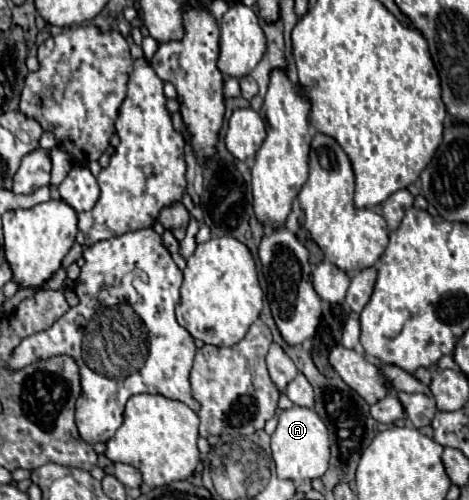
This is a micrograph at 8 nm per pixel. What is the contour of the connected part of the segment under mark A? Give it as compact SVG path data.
M293 406L283 410L277 418L277 428L271 434L271 454L277 466L279 478L289 478L293 482L321 478L329 464L329 432L317 412L303 406Z

